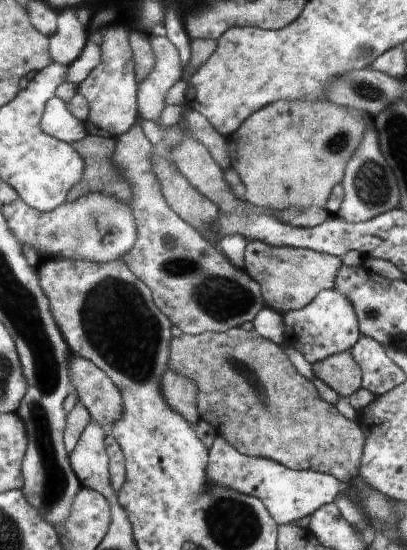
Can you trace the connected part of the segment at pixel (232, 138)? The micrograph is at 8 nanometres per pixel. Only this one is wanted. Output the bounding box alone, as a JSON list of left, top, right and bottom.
[226,100,368,211]

